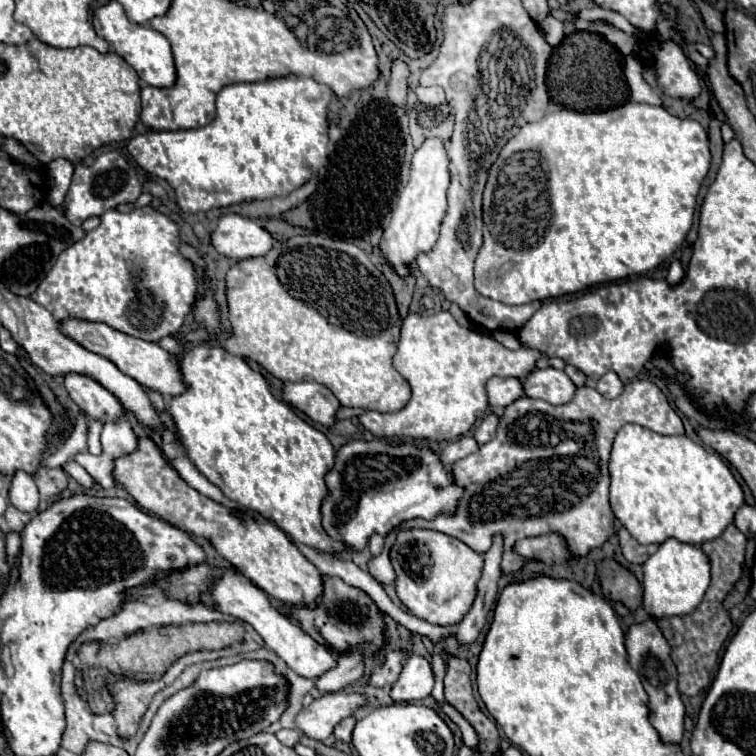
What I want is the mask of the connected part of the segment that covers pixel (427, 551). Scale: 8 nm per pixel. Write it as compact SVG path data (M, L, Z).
M407 529L397 535L397 543L391 549L391 563L397 573L397 595L401 603L409 609L419 619L425 619L433 625L459 625L467 611L471 609L471 603L475 601L475 587L477 581L481 579L481 569L483 569L483 557L477 555L471 547L467 547L463 541L449 537L439 531L429 531L429 529Z

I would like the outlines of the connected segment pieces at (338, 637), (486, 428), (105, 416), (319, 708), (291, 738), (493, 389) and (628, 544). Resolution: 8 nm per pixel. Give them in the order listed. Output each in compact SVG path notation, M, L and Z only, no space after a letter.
M323 575L323 585L325 585L325 591L317 599L317 609L289 605L291 617L301 623L301 629L307 635L311 635L319 643L323 643L323 639L325 639L325 643L331 649L335 649L337 653L351 651L353 647L357 651L361 651L363 655L377 653L383 647L383 627L385 627L377 605L363 591L349 587L339 577Z
M489 413L487 417L483 417L481 425L475 429L475 435L473 435L473 439L479 443L479 447L481 447L481 445L485 445L487 441L491 441L491 439L495 437L497 423L499 423L499 417L497 417L497 415L493 415L493 413Z
M69 373L65 375L65 389L69 391L69 397L77 403L77 407L91 421L109 423L119 419L119 415L123 415L123 407L115 399L115 395L109 393L91 377Z
M333 693L315 699L309 707L303 707L295 717L297 729L317 741L325 741L335 725L363 707L365 697L359 693Z
M281 729L275 733L277 739L287 745L287 747L295 747L299 743L299 731L297 729Z
M493 377L487 383L487 397L491 407L507 407L523 395L523 385L515 377Z
M619 529L619 541L621 541L621 549L623 549L623 557L629 561L629 563L645 563L649 553L651 553L651 547L649 545L641 545L637 543L627 529Z

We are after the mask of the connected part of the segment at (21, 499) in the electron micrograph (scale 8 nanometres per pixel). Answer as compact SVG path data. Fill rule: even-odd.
M17 473L11 479L11 487L9 487L9 501L13 507L17 507L19 511L27 511L33 513L37 511L39 505L39 493L35 487L35 481L31 479L31 475L27 473Z

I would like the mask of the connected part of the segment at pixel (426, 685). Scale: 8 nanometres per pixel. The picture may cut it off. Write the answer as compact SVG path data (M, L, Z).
M413 653L403 665L399 679L393 683L389 695L395 703L419 701L433 691L433 671L425 657Z

